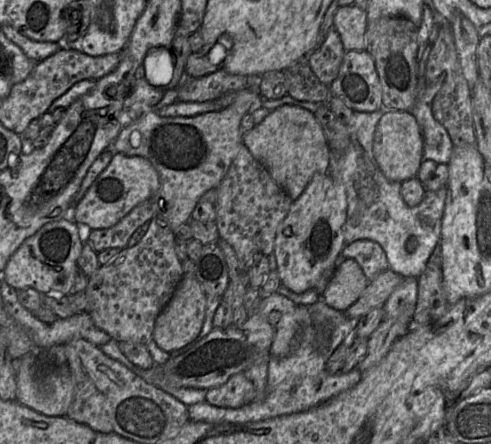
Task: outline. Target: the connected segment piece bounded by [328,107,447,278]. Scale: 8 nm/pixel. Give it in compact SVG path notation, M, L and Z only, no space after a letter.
M383 107L382 109L374 111L374 112L354 111L349 123L347 124L347 129L349 132L349 145L348 145L345 153L340 157L332 157L332 154L330 152L328 174L335 182L343 185L345 194L346 194L347 215L346 215L346 221L344 224L345 245L349 245L357 240L364 240L364 239L376 242L384 250L390 270L392 270L394 273L402 276L403 278L409 278L409 277L419 278L422 275L422 273L425 271L428 260L429 260L430 256L432 255L435 247L438 244L440 244L442 219L443 219L443 215L444 215L445 201L446 201L446 196L447 196L447 187L443 187L437 191L431 191L431 192L425 191L425 196L424 196L423 200L416 207L411 208L405 204L405 202L401 196L402 183L390 181L382 174L382 172L380 171L380 169L375 161L375 157L374 157L374 153L373 153L373 142L374 142L375 130L376 130L379 120L383 116L383 114L387 111L399 111L399 110L386 110L386 108Z

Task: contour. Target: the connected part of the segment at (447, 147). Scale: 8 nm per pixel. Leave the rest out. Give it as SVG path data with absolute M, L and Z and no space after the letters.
M427 60L418 65L417 100L410 113L416 118L423 134L423 160L432 160L437 165L448 164L453 152L452 139L446 128L433 115L433 101L446 80L446 72L437 81L429 84L426 80Z

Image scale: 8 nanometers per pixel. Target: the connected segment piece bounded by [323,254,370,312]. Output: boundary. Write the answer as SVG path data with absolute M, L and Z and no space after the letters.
M341 254L336 269L323 293L323 301L330 308L345 312L365 291L370 282L361 267L353 259L342 259Z

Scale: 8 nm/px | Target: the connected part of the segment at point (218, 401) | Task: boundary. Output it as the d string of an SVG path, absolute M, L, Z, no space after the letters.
M240 372L224 384L207 389L205 401L214 406L240 408L256 401L256 389L244 372Z

